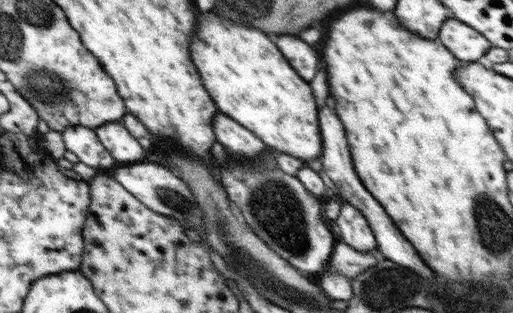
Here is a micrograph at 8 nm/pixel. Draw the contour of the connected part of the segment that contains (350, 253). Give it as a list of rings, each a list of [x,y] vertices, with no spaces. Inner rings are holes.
[[[337,239],[325,272],[341,274],[350,279],[356,278],[366,269],[374,266],[380,258],[381,255],[376,248],[362,253]]]

